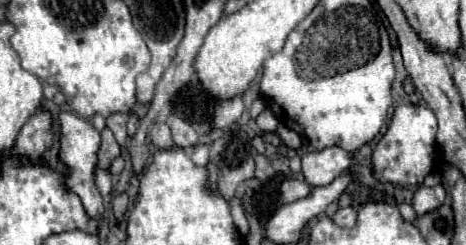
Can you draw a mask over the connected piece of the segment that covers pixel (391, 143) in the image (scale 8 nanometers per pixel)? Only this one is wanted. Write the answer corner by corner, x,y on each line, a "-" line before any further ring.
399,105
387,133
381,137
373,151
373,177
381,183
393,185
421,185
423,179
431,173
433,157
438,153
435,133
437,119
427,105

